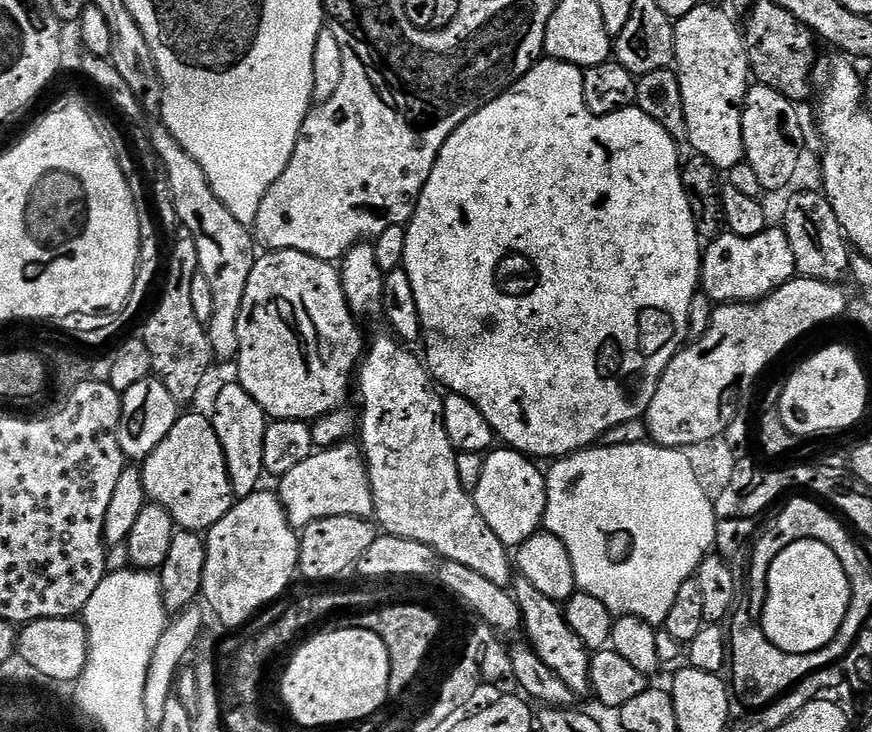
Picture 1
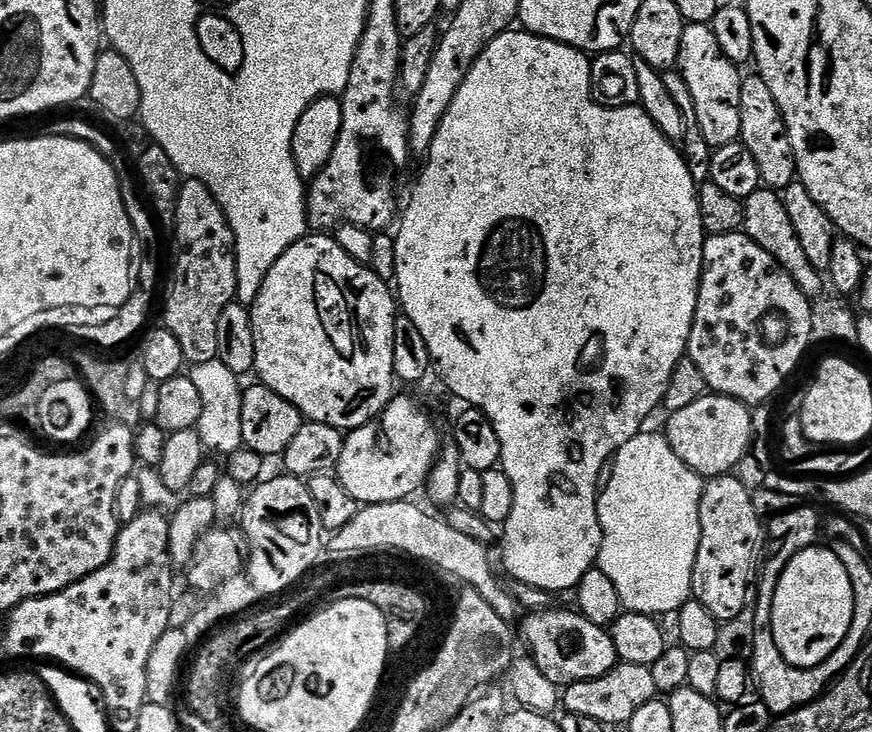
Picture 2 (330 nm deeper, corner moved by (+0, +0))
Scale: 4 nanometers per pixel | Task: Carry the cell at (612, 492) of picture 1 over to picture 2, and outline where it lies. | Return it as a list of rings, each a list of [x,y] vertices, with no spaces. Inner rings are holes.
[[[642,430],[634,438],[630,438],[630,442],[626,442],[626,446],[622,446],[616,451],[616,455],[610,464],[610,471],[599,489],[596,505],[598,506],[600,525],[602,526],[602,546],[600,547],[598,567],[606,574],[606,578],[610,578],[610,582],[614,582],[614,590],[618,590],[618,598],[627,611],[637,612],[643,616],[661,618],[660,616],[666,615],[667,612],[669,614],[679,612],[681,606],[688,601],[692,594],[692,575],[694,574],[694,562],[696,561],[698,542],[700,541],[700,503],[702,502],[705,481],[697,472],[690,470],[690,466],[686,466],[686,462],[682,462],[682,458],[678,458],[678,454],[674,454],[668,437],[663,431],[648,431]]]

